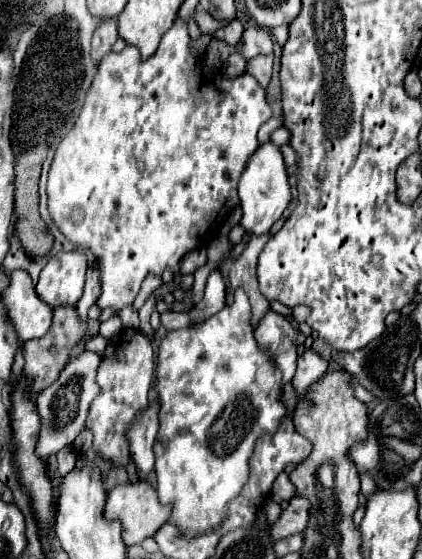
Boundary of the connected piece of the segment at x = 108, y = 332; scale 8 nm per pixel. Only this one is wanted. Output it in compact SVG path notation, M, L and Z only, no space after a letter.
M117 315L110 317L108 320L102 322L99 327L99 334L104 337L115 336L122 328L122 323Z

